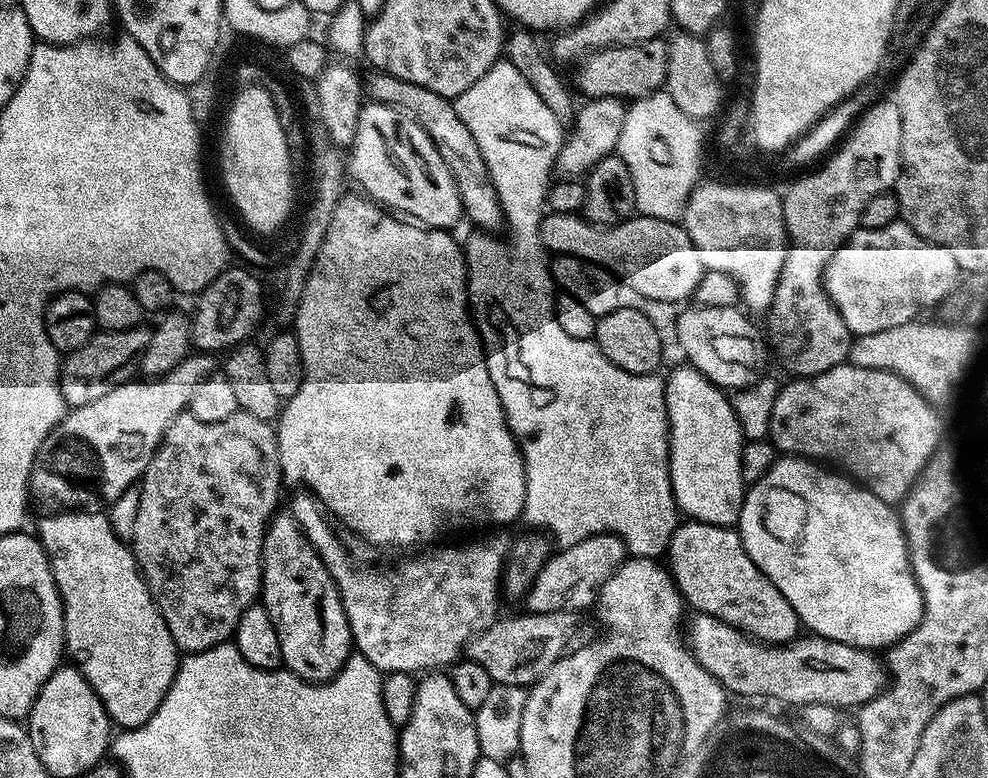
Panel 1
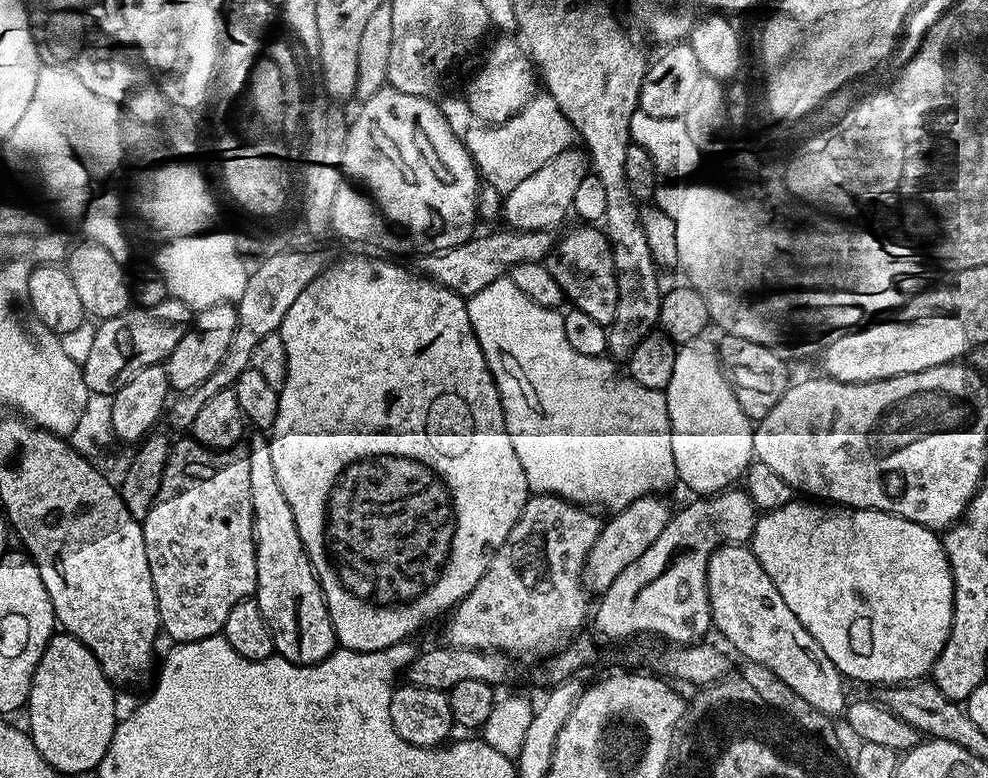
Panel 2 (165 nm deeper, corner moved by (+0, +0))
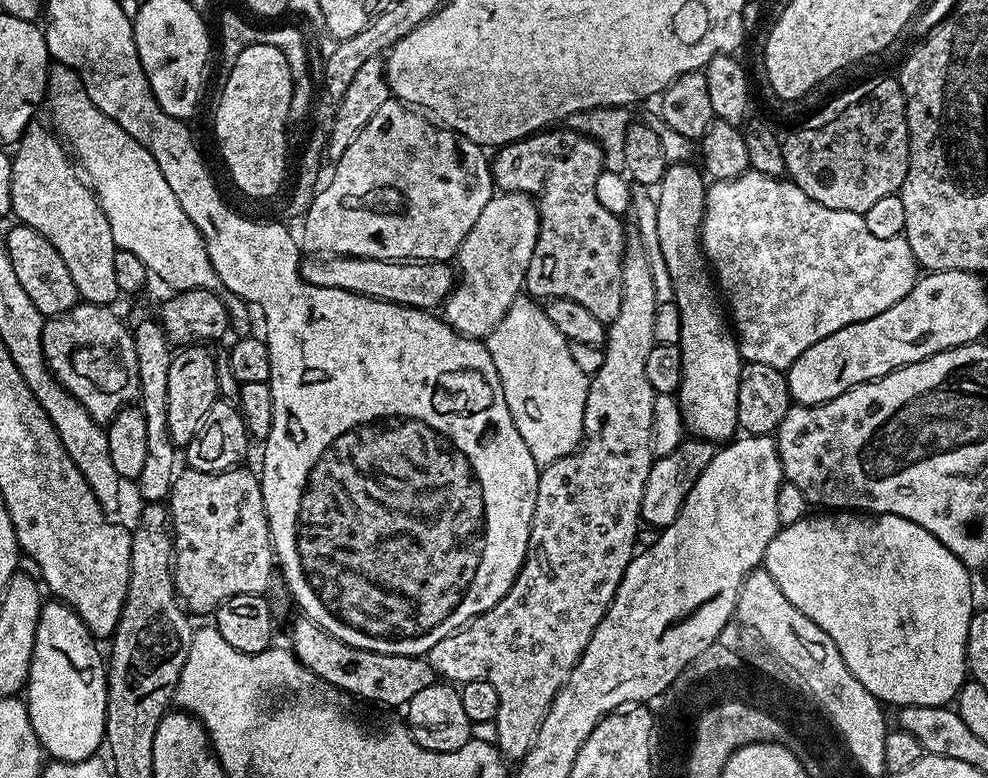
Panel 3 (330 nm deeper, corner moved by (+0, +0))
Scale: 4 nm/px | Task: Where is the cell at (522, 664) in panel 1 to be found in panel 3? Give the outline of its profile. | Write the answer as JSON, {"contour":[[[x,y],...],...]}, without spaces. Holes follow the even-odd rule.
{"contour":[[[300,614],[292,624],[292,644],[290,651],[298,658],[302,666],[342,694],[348,692],[360,700],[369,700],[372,704],[385,704],[388,708],[403,709],[426,686],[437,683],[438,677],[430,662],[424,656],[406,654],[378,654],[350,646],[334,634],[322,630],[310,617]]]}

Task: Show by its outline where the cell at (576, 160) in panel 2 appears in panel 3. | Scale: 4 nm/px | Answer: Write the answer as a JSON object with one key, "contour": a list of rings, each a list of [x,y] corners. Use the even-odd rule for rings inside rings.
{"contour":[[[500,192],[499,194],[492,195],[490,202],[486,202],[482,214],[478,214],[478,222],[474,222],[474,226],[470,226],[470,234],[466,234],[462,246],[456,251],[454,264],[458,269],[458,279],[451,294],[447,296],[442,305],[442,318],[450,327],[452,327],[452,329],[454,329],[455,332],[460,332],[462,335],[469,338],[484,338],[487,337],[488,333],[496,328],[498,322],[500,322],[506,314],[506,310],[510,310],[512,303],[514,303],[522,294],[524,279],[526,278],[526,270],[530,266],[530,254],[534,254],[534,242],[538,242],[539,225],[540,212],[536,209],[536,201],[533,197],[526,195],[525,192]]]}

